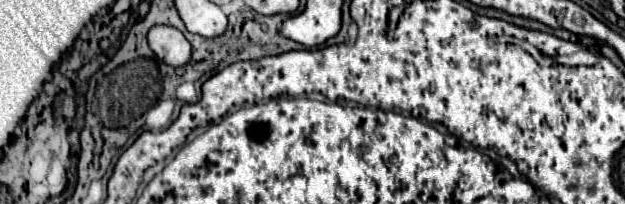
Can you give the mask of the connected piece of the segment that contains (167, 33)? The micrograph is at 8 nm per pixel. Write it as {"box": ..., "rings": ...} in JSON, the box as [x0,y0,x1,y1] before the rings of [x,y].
{"box":[148,25,192,67],"rings":[[[170,25],[152,27],[148,33],[148,45],[154,51],[156,59],[170,67],[182,67],[192,57],[192,45],[188,39]]]}

